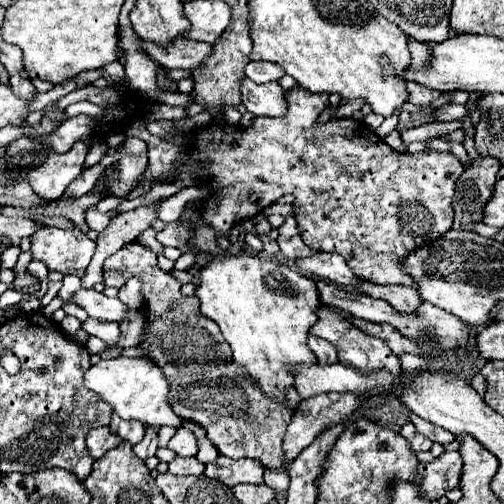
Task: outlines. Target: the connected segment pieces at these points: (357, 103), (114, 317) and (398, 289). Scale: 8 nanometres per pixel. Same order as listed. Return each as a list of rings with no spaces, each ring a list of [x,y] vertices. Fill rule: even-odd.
[[[362,99],[348,101],[342,106],[333,107],[329,105],[327,109],[331,111],[331,118],[351,118],[355,111],[361,110],[364,106]]]
[[[80,289],[72,297],[76,305],[80,305],[94,319],[114,321],[114,323],[120,323],[126,319],[128,307],[118,297],[106,297],[104,293],[98,293],[94,289]]]
[[[362,283],[362,289],[358,289],[374,299],[388,301],[396,311],[400,313],[414,313],[422,305],[422,299],[414,287],[406,285],[376,285],[376,283]]]

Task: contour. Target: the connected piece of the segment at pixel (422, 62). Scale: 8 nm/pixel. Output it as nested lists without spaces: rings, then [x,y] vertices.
[[[408,39],[408,49],[412,53],[412,67],[414,69],[420,69],[420,67],[426,67],[426,63],[430,63],[430,49],[428,49],[428,43],[422,43],[422,41],[416,41],[416,39]]]

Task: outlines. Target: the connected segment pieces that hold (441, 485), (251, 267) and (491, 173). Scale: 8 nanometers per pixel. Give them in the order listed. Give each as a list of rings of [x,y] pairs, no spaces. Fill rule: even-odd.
[[[446,451],[432,463],[420,463],[418,471],[422,475],[422,497],[426,501],[438,501],[460,485],[462,455],[458,451]]]
[[[216,255],[206,265],[198,269],[198,289],[196,297],[200,299],[200,313],[218,323],[224,339],[232,347],[234,363],[240,363],[246,369],[246,375],[258,381],[260,389],[274,395],[274,399],[288,399],[290,407],[296,409],[300,403],[300,395],[294,389],[292,375],[284,369],[286,363],[314,363],[316,357],[308,349],[308,329],[316,323],[314,309],[320,307],[318,291],[314,287],[314,279],[290,269],[288,265],[280,265],[274,261],[266,261],[252,255]]]
[[[476,159],[466,167],[456,183],[452,197],[454,225],[452,229],[464,231],[464,227],[484,221],[484,207],[490,201],[496,187],[496,173],[500,163],[494,159]]]

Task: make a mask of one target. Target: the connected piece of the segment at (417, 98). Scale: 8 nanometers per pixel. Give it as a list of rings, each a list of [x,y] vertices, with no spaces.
[[[406,81],[406,89],[410,93],[410,103],[418,105],[418,107],[426,107],[430,105],[434,99],[438,99],[442,93],[440,91],[434,91],[434,89],[428,89],[416,81]]]

